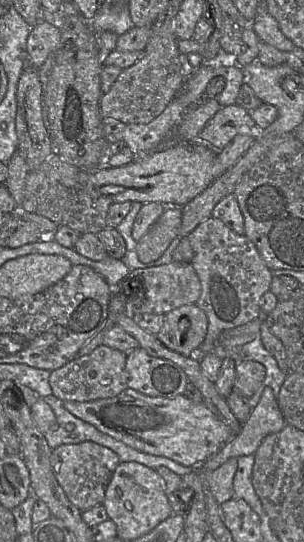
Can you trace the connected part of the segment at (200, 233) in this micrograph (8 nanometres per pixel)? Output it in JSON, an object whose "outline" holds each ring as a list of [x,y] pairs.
{"outline":[[[213,216],[201,222],[189,233],[187,239],[194,251],[190,263],[201,283],[201,295],[197,305],[208,317],[206,337],[193,353],[194,357],[200,359],[204,354],[213,351],[221,332],[262,317],[259,301],[270,290],[273,273],[249,238],[237,234]]]}

